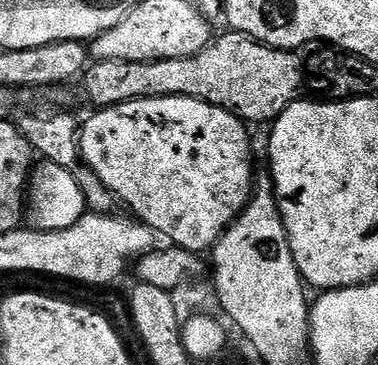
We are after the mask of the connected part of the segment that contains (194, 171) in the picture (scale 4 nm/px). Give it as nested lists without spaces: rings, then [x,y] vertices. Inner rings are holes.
[[[163,96],[153,100],[131,100],[125,104],[115,104],[112,108],[101,108],[91,113],[88,121],[83,121],[80,129],[80,157],[84,159],[88,169],[108,187],[117,201],[120,200],[129,208],[131,215],[137,221],[143,222],[156,233],[157,237],[166,239],[177,248],[185,248],[188,252],[204,254],[215,245],[216,241],[237,218],[241,210],[247,206],[252,197],[254,187],[254,171],[252,172],[252,140],[248,137],[249,129],[244,121],[234,114],[222,110],[218,106],[210,106],[201,100],[186,98],[185,96]]]

